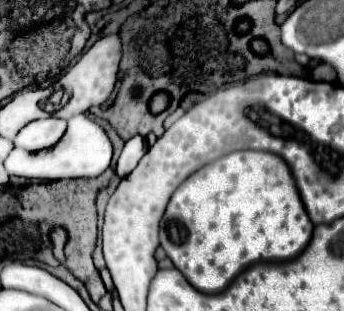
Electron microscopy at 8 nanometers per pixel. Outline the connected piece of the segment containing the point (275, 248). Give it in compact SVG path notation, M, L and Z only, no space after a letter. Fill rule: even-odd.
M240 150L206 164L180 184L160 222L160 244L174 266L196 290L212 294L222 290L244 266L252 262L294 258L310 242L312 228L314 224L304 210L288 164L270 152Z

